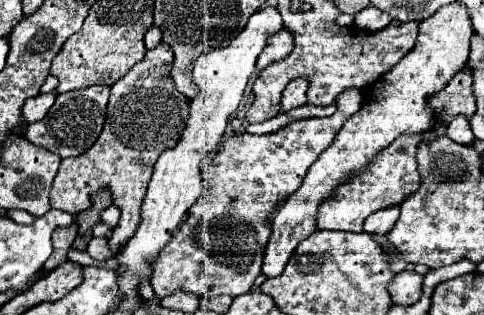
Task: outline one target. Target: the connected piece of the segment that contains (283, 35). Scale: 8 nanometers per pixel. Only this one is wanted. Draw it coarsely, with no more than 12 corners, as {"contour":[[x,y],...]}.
{"contour":[[286,27],[266,41],[256,67],[264,69],[292,53],[294,37]]}

